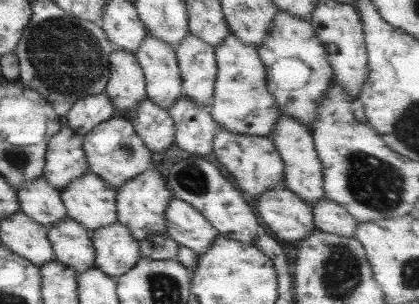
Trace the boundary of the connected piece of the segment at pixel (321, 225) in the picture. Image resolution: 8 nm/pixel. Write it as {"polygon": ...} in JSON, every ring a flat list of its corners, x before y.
{"polygon":[[323,196,312,205,313,225,325,233,353,238,357,222,351,214,339,204]]}

